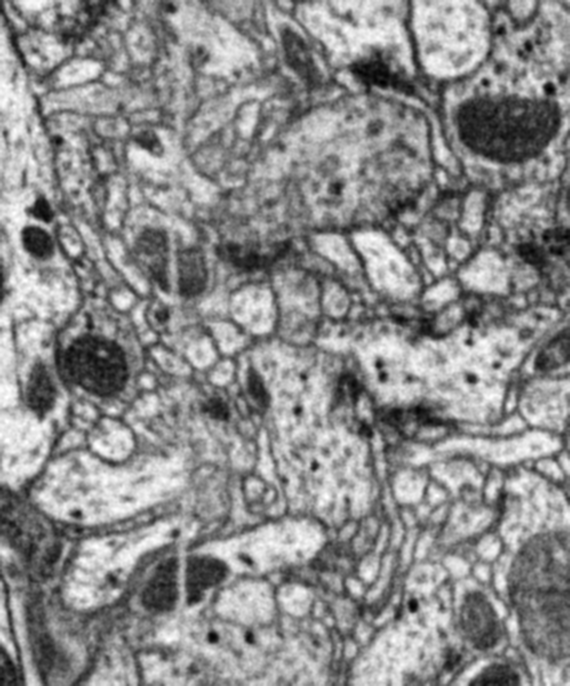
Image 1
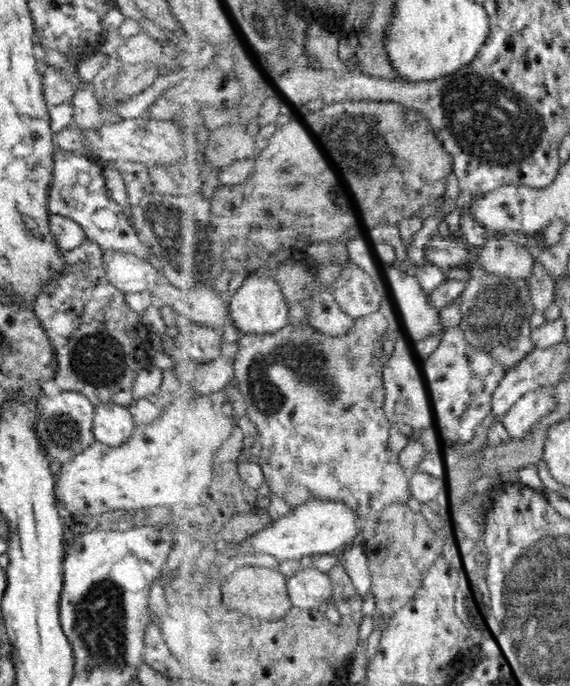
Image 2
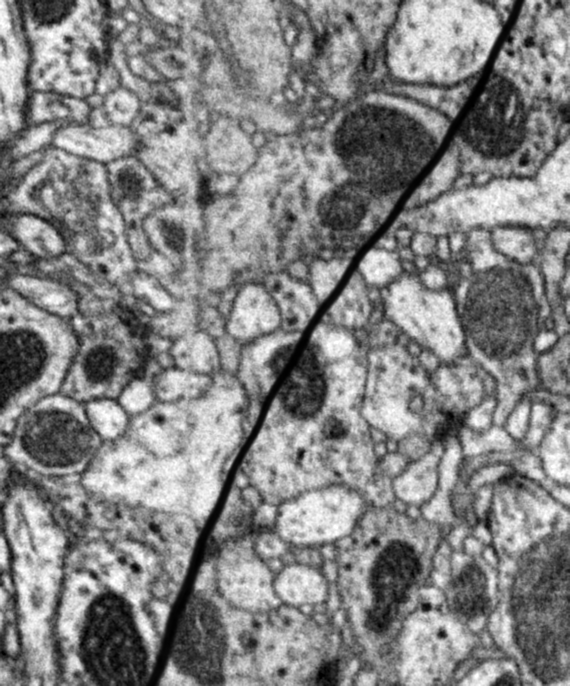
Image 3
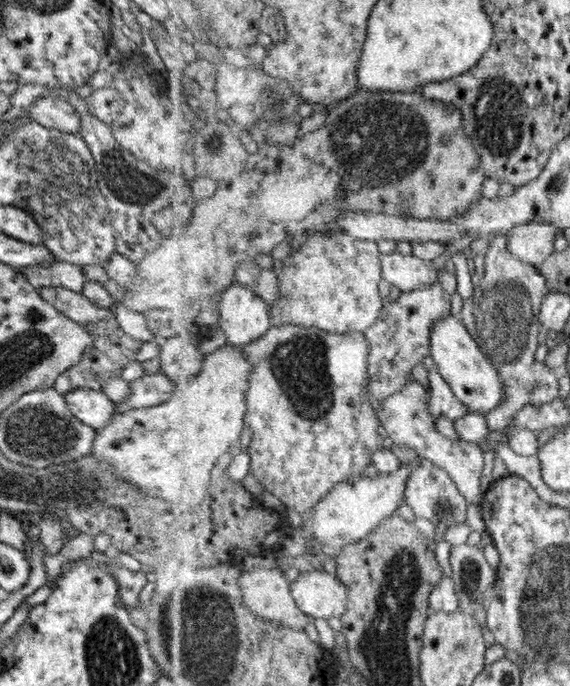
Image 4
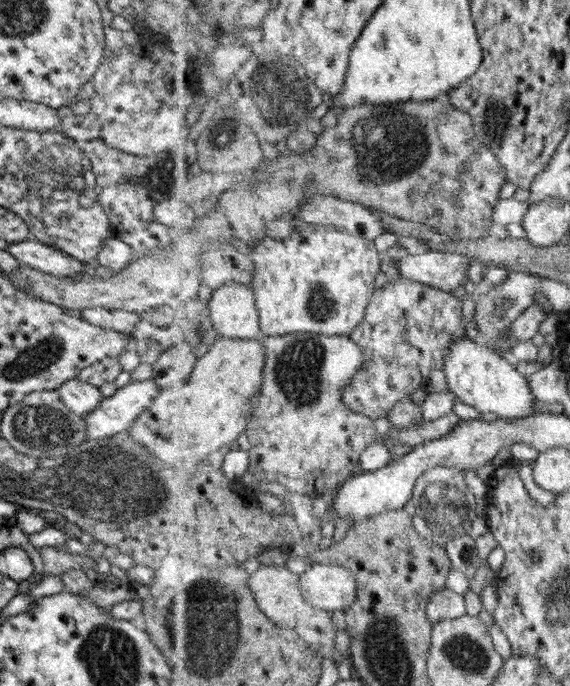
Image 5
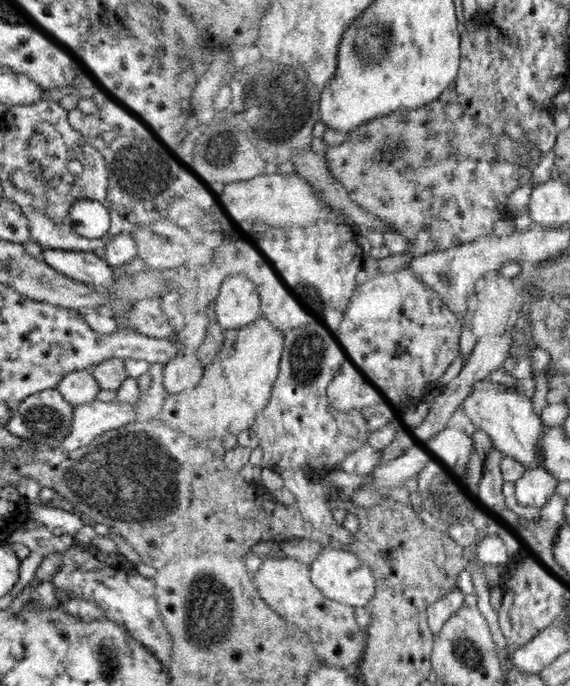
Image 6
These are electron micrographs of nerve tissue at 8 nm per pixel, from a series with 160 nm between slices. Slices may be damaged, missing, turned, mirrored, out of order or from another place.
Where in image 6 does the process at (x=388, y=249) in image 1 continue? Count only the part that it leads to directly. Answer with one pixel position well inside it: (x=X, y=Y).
(x=510, y=420)

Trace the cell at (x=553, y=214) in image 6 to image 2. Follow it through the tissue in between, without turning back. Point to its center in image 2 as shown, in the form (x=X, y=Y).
(x=508, y=260)

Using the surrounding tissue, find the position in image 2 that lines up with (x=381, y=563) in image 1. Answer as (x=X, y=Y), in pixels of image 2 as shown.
(x=391, y=554)

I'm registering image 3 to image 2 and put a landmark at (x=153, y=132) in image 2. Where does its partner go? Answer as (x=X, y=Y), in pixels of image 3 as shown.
(x=152, y=140)

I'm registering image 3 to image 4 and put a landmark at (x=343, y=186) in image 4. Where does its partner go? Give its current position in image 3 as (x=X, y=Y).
(x=356, y=191)

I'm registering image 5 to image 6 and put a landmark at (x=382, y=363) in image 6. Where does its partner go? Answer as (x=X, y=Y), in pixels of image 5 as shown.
(x=397, y=355)

